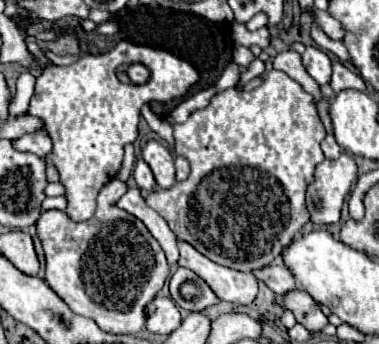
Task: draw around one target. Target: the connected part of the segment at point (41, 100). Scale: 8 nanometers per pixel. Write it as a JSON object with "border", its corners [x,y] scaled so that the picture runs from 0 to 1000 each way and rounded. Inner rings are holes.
{"border":[[[319,119],[288,154],[224,160],[224,166],[203,172],[198,183],[187,183],[182,195],[119,195],[113,201],[113,212],[103,218],[98,247],[92,247],[92,276],[82,288],[77,328],[98,334],[119,352],[119,375],[124,375],[129,398],[140,404],[140,445],[124,456],[124,468],[135,468],[161,509],[161,532],[166,532],[172,567],[177,567],[172,619],[182,637],[230,642],[245,631],[251,602],[256,602],[251,578],[256,578],[261,555],[309,509],[309,497],[319,485],[325,427],[335,416],[361,410],[361,398],[367,398],[361,363],[367,363],[367,340],[372,340],[372,311],[398,294],[441,299],[462,282],[483,282],[499,265],[499,253],[515,247],[520,235],[525,235],[525,206],[488,172],[472,172],[456,154],[430,148],[430,142],[351,131],[335,119]],[[346,183],[377,183],[398,206],[398,224],[388,241],[325,247],[309,230],[303,201],[314,189],[346,189]]]}

